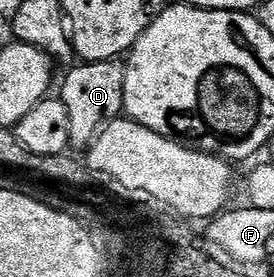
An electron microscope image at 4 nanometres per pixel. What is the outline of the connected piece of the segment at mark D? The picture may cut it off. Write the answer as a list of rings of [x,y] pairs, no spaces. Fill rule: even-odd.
[[[118,59],[96,60],[94,62],[83,62],[78,65],[63,80],[63,92],[61,99],[65,102],[65,110],[69,110],[69,138],[71,148],[90,149],[91,143],[99,136],[99,133],[114,120],[124,115],[123,99],[125,98],[125,67]]]

